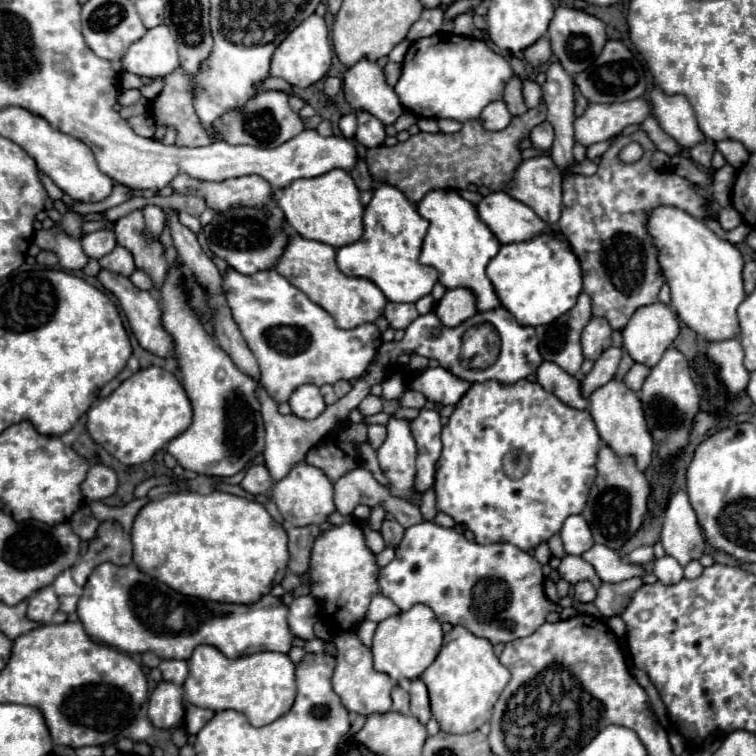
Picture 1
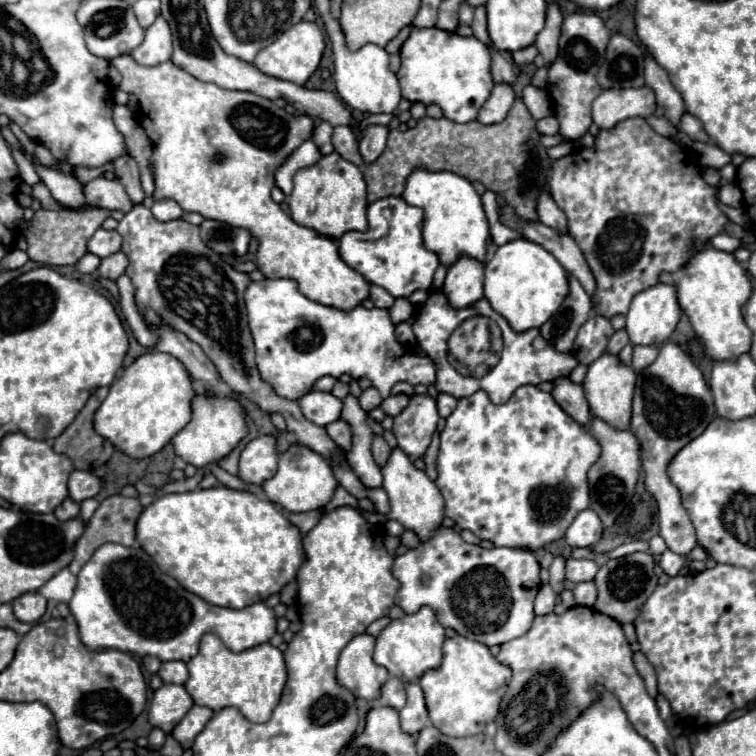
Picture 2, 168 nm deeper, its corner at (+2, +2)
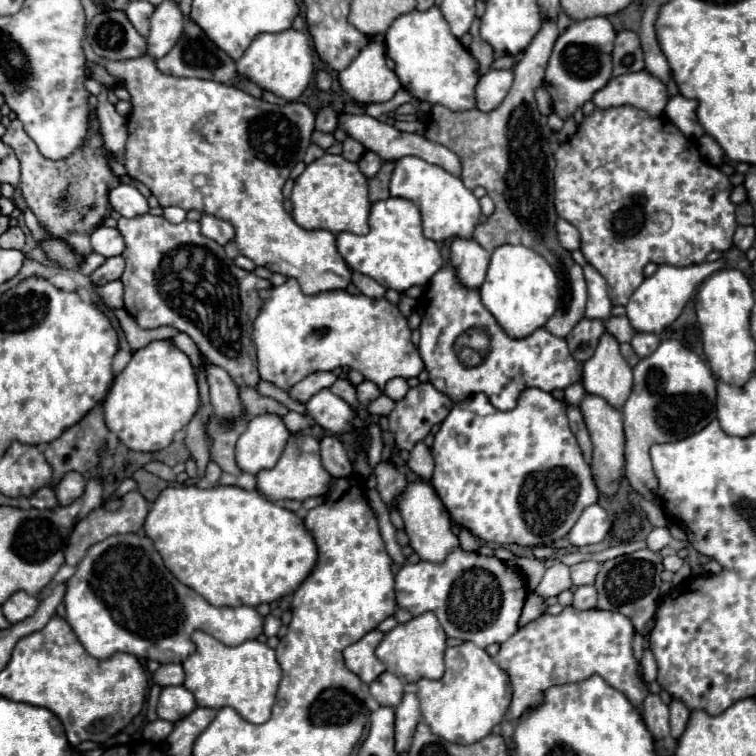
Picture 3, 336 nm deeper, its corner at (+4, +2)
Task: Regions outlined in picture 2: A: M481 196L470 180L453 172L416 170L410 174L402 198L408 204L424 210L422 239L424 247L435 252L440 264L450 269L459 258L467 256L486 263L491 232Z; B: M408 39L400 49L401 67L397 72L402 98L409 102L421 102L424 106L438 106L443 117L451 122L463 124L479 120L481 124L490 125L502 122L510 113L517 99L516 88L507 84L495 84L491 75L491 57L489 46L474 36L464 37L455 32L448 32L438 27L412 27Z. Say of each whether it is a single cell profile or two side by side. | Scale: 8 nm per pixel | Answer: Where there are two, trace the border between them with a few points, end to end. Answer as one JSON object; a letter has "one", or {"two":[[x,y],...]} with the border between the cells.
{"A":"one","B":{"two":[[495,84],[479,108],[477,118]]}}

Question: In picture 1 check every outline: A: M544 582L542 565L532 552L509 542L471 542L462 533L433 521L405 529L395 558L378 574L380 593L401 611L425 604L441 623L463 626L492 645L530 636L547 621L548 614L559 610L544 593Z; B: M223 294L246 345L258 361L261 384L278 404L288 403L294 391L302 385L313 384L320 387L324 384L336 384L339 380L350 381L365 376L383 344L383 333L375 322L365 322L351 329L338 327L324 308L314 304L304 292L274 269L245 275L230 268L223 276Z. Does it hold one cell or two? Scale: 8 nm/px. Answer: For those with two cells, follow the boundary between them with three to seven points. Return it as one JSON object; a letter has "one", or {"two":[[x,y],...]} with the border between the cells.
{"A":"one","B":"one"}

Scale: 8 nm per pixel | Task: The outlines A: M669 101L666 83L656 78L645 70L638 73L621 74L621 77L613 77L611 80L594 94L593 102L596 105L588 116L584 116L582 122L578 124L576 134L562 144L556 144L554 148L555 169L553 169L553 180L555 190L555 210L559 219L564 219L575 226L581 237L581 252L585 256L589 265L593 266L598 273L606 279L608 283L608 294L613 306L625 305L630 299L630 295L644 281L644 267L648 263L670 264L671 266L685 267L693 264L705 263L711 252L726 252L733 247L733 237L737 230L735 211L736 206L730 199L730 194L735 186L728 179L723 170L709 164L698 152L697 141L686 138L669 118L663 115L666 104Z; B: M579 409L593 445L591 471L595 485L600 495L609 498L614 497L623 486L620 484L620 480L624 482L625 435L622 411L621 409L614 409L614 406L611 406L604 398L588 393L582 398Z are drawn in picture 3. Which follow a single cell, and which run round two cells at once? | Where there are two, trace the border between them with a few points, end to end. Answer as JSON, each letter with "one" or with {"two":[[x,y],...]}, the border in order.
{"A":{"two":[[596,107],[605,108],[629,104],[641,108],[653,116],[662,115]]},"B":"one"}

